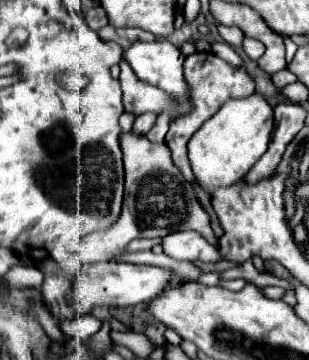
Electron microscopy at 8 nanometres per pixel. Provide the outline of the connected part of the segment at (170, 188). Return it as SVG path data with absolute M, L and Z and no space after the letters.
M123 133L121 135L123 163L125 163L125 197L119 219L107 231L93 231L77 245L77 255L83 263L111 261L123 253L123 247L137 237L165 237L175 231L199 231L211 245L219 245L209 227L209 215L197 203L191 183L187 183L181 171L173 165L171 153L165 143L147 143L145 137Z

